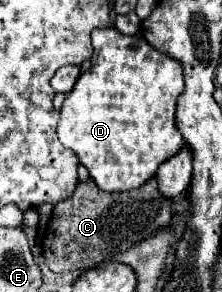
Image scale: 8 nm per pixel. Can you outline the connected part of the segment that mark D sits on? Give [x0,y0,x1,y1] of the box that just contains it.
[57,26,183,192]

